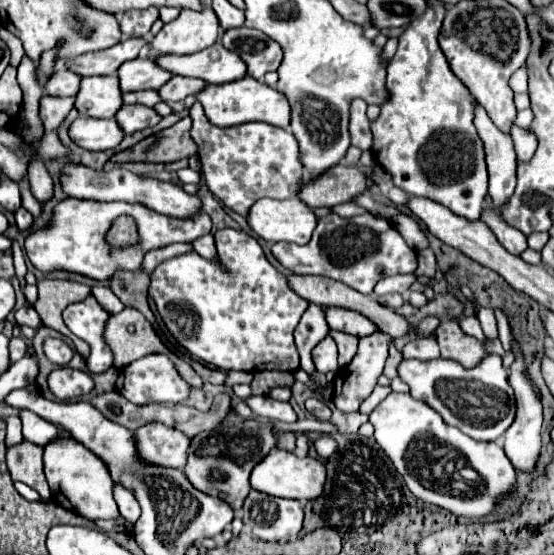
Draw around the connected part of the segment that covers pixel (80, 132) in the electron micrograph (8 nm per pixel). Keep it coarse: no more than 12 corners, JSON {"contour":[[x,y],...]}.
{"contour":[[77,118],[69,136],[85,150],[119,146],[115,120]]}

